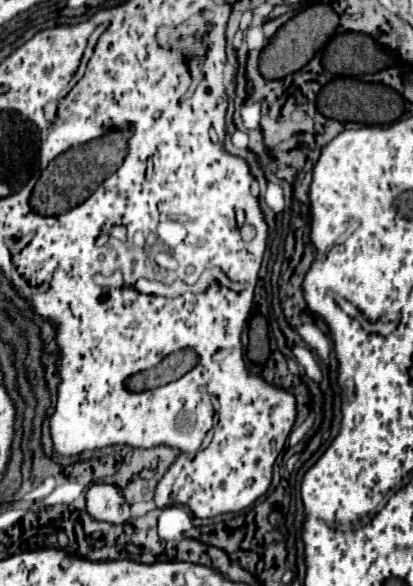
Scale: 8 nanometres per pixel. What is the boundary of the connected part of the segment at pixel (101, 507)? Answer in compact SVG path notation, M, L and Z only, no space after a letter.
M91 486L87 492L87 510L95 520L109 524L127 524L131 519L130 505L119 496L115 486Z

